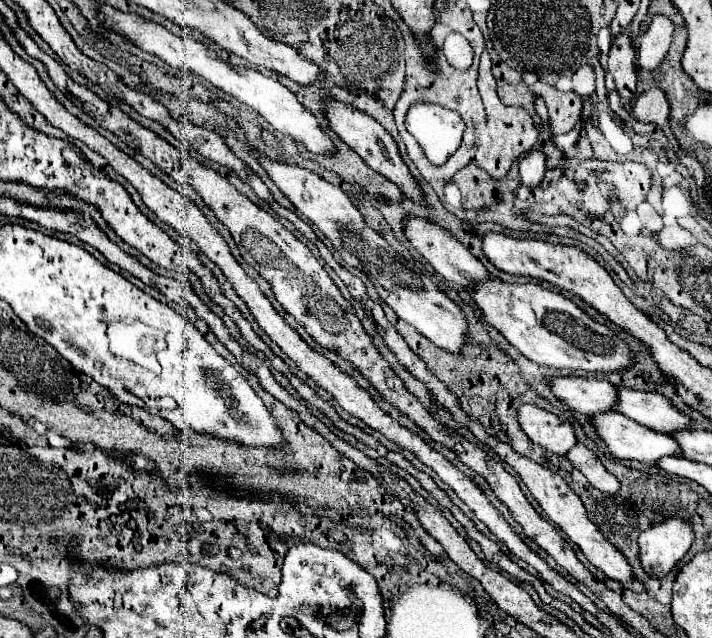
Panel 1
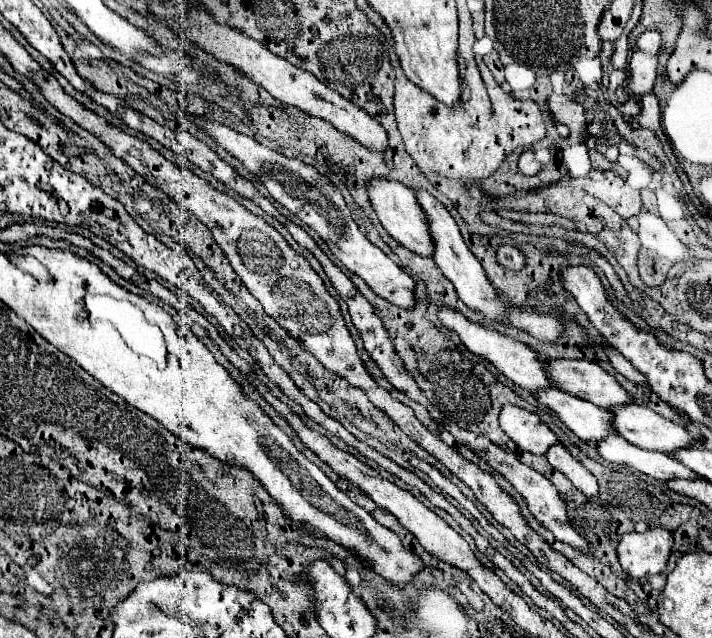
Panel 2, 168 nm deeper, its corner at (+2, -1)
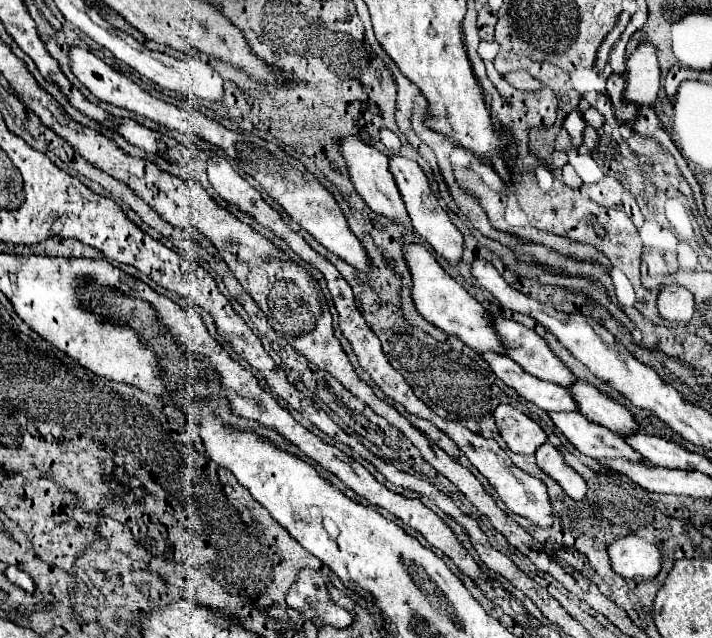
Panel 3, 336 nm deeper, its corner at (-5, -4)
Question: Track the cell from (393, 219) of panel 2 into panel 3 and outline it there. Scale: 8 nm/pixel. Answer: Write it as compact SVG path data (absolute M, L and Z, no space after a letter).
M347 135L341 139L339 143L341 147L341 155L347 163L347 171L349 171L349 177L351 177L351 183L355 185L355 191L365 199L365 203L379 215L395 221L395 223L401 223L403 227L407 227L411 233L413 233L413 227L407 219L407 211L403 207L403 199L399 195L399 191L395 191L395 181L391 179L391 173L387 171L387 155L381 153L379 149L363 143L357 135Z

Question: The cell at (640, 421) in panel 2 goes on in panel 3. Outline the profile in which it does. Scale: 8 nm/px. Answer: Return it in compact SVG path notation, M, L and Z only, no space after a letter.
M575 381L569 385L569 393L575 399L579 413L595 423L603 423L613 433L633 431L639 429L637 421L633 421L633 415L629 409L625 409L621 403L613 401L593 385L585 381Z

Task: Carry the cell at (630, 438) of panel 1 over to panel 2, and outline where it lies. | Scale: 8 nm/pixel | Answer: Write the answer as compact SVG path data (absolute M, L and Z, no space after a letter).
M556 388L538 392L536 398L542 404L550 406L566 424L566 428L572 430L584 442L598 444L606 436L618 436L618 430L612 422L612 412L596 408L594 404L588 404L586 400L580 400Z

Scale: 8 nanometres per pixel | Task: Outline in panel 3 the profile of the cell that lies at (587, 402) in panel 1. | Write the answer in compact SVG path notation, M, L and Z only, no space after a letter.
M407 243L407 245L403 245L403 259L405 259L405 263L407 263L407 267L409 267L409 273L411 273L411 279L413 279L411 299L413 299L415 307L417 307L417 311L419 311L429 323L433 323L435 327L439 327L439 329L445 331L447 335L459 337L459 339L461 339L463 343L467 343L473 351L499 351L499 353L503 353L503 349L499 347L499 339L495 339L495 333L487 327L487 315L489 315L489 313L483 309L483 305L481 305L473 295L469 295L453 277L449 277L449 275L443 271L443 267L437 263L435 255L433 255L429 249L425 249L425 247L419 245L419 243Z

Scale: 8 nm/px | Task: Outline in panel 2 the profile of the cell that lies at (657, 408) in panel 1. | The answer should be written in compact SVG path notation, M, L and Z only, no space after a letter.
M546 360L546 368L550 378L556 382L556 386L564 392L570 392L582 400L588 400L604 410L612 410L618 406L628 406L628 404L636 404L634 396L628 394L612 374L608 374L604 368L600 368L598 364L592 364L588 360Z

